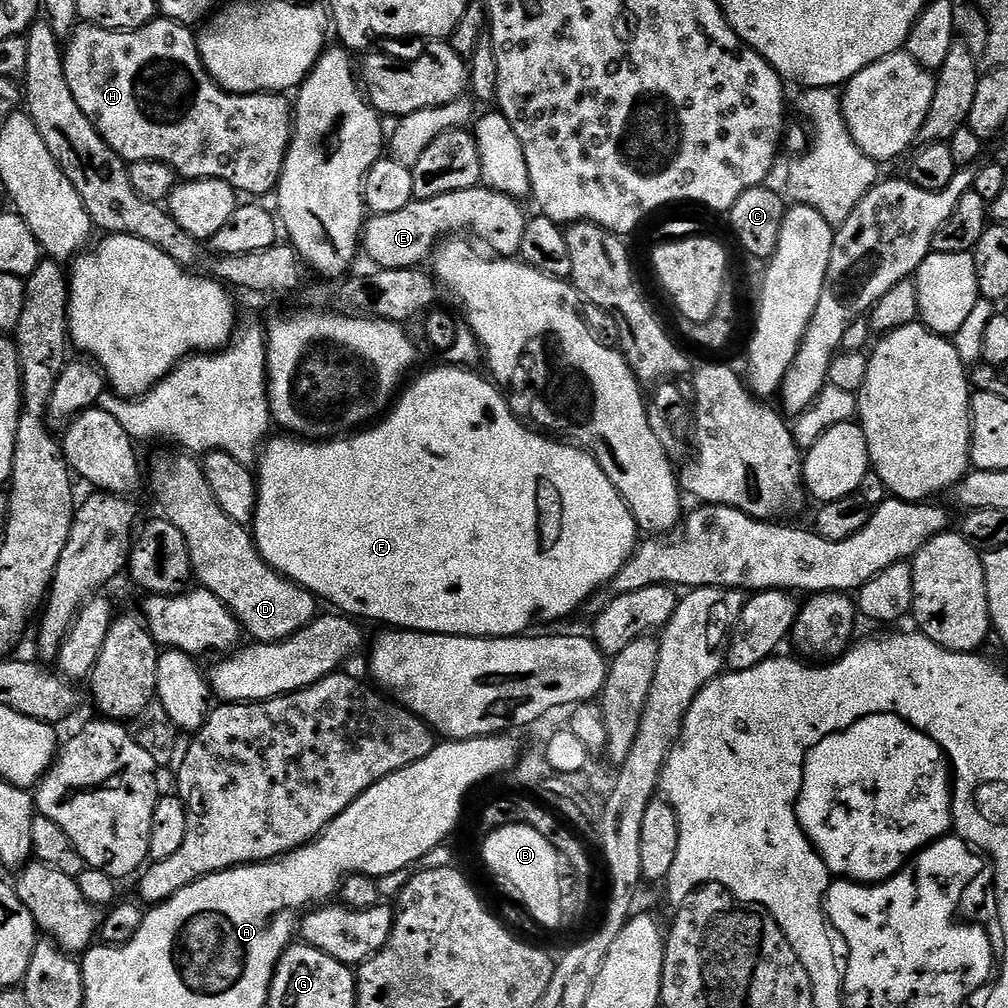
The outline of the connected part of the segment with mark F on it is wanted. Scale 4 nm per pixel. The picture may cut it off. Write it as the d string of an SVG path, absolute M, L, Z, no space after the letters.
M441 367L442 368L432 368L429 372L422 373L412 385L409 383L407 387L395 397L391 407L387 409L386 415L383 417L385 420L382 421L383 419L381 419L375 426L365 426L359 430L353 431L351 435L341 434L323 442L305 442L303 439L293 438L288 434L280 434L277 440L269 439L267 443L263 445L262 451L259 453L258 467L254 472L256 477L256 513L252 516L250 531L253 540L256 542L256 549L260 552L260 556L263 560L265 560L274 571L279 572L281 576L287 576L289 580L305 588L306 591L312 593L313 596L319 598L321 601L329 600L329 602L336 607L333 609L339 610L349 617L359 618L361 621L377 620L378 623L384 624L380 626L391 626L396 630L433 632L439 636L482 636L491 638L494 636L519 636L527 633L529 630L535 629L532 628L535 624L552 624L555 620L564 620L579 606L579 604L580 607L587 605L588 601L601 591L600 587L602 587L603 584L604 587L611 585L612 580L618 574L618 570L622 570L622 566L632 556L632 553L636 551L638 547L638 539L636 540L638 525L636 520L632 517L632 512L626 506L624 499L618 494L616 487L610 482L610 478L606 478L602 466L598 466L598 462L587 450L572 442L563 442L564 444L559 444L559 442L556 441L559 439L549 438L547 435L533 430L525 421L519 420L510 410L508 403L504 401L504 393L496 387L491 379L485 378L483 375L480 377L478 374L479 371L469 370L467 367Z

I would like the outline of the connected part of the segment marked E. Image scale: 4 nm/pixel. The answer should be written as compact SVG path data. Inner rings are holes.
M477 186L470 190L454 190L454 194L442 194L438 198L418 200L413 198L402 210L394 214L373 215L364 225L362 233L362 252L373 260L377 269L381 268L420 268L426 257L445 238L453 234L468 234L472 231L480 240L485 240L500 258L512 258L519 253L522 246L522 234L526 231L529 217L520 209L521 201L514 196L507 196L487 186Z

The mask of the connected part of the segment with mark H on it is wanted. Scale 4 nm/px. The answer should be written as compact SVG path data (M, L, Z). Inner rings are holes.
M157 18L146 26L135 28L129 32L112 32L108 28L99 28L93 24L77 27L72 35L67 37L63 49L66 82L70 82L70 94L74 94L74 102L82 108L82 114L92 120L92 124L100 132L100 137L108 143L126 162L134 160L153 160L163 164L171 164L173 172L189 180L221 180L226 182L237 193L245 192L254 198L261 198L268 193L275 193L287 156L288 144L292 138L293 105L288 104L280 94L265 94L262 92L228 92L213 80L211 74L204 69L200 60L200 51L196 48L196 36L191 27L178 24L167 18Z

